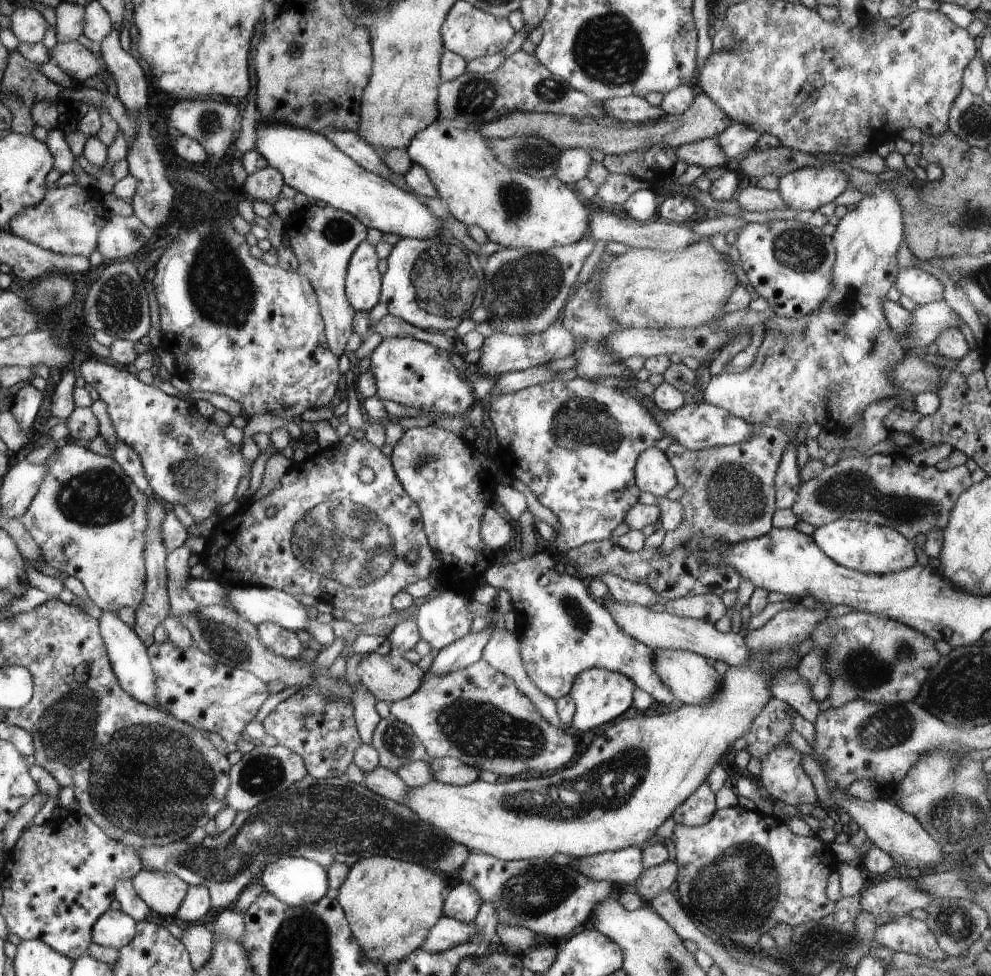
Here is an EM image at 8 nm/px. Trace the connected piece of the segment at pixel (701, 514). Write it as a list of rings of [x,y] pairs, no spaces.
[[[752,423],[751,433],[742,442],[715,446],[704,450],[691,451],[674,441],[665,451],[672,468],[676,473],[677,482],[684,488],[680,502],[685,508],[683,521],[674,530],[665,533],[659,551],[668,554],[675,546],[689,539],[693,534],[701,534],[714,541],[724,540],[730,544],[744,540],[752,540],[768,534],[772,528],[772,515],[777,509],[775,505],[775,474],[780,464],[781,454],[790,444],[786,432],[770,425]]]

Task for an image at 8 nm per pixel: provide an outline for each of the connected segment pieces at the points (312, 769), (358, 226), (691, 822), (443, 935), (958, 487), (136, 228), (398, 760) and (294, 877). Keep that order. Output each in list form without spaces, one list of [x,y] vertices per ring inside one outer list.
[[[309,689],[282,701],[261,723],[268,735],[305,760],[308,775],[315,779],[346,776],[344,771],[354,762],[355,750],[363,744],[357,731],[353,703],[346,698],[324,701]]]
[[[331,204],[322,207],[312,205],[311,207],[296,209],[283,220],[283,224],[290,248],[293,249],[293,253],[299,262],[296,272],[304,275],[314,287],[318,295],[319,309],[322,311],[323,318],[326,321],[327,342],[331,345],[331,349],[341,356],[345,352],[348,338],[350,338],[350,335],[354,331],[353,316],[356,312],[350,306],[345,293],[345,278],[348,263],[356,247],[365,240],[368,228],[353,214],[350,214],[348,211],[338,210]]]
[[[702,783],[676,810],[672,813],[674,822],[689,827],[699,827],[710,822],[717,811],[714,804],[716,795],[708,783]]]
[[[444,917],[432,928],[420,949],[429,953],[446,952],[455,946],[474,941],[478,932],[474,921],[462,922],[452,917]]]
[[[900,454],[846,458],[826,468],[818,478],[802,482],[797,501],[791,506],[798,520],[821,527],[838,519],[862,521],[897,530],[911,541],[918,534],[943,530],[960,494],[973,483],[966,465],[940,471],[916,465]]]
[[[107,214],[98,235],[98,252],[104,259],[120,260],[136,254],[155,233],[134,214],[129,217]]]
[[[392,716],[380,719],[371,745],[378,751],[379,766],[394,772],[409,762],[422,761],[428,757],[425,746],[414,731]]]
[[[280,857],[260,878],[265,890],[288,906],[314,906],[330,888],[327,869],[304,857]]]

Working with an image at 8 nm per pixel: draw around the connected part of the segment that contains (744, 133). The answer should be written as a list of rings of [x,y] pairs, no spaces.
[[[732,123],[718,136],[718,140],[722,150],[728,155],[731,165],[734,165],[741,156],[752,151],[762,135],[759,130],[748,125]]]

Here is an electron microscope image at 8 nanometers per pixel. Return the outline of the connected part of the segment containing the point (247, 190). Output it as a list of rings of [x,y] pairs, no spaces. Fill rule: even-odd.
[[[268,166],[248,175],[242,187],[243,195],[252,201],[274,204],[274,198],[281,194],[285,183],[282,172],[278,168]]]

